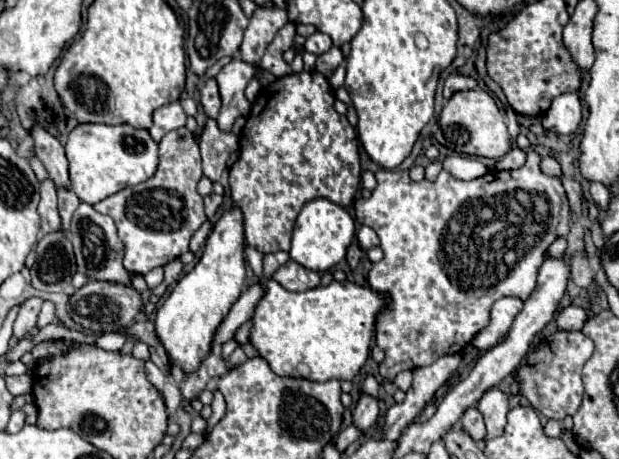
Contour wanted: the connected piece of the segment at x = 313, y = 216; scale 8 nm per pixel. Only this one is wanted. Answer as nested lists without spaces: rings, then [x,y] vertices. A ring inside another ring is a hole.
[[[317,197],[317,199],[305,203],[297,217],[289,255],[293,261],[303,265],[305,269],[325,273],[345,257],[347,247],[353,241],[353,235],[355,235],[355,221],[353,221],[351,213],[345,207],[333,203],[325,197]]]

